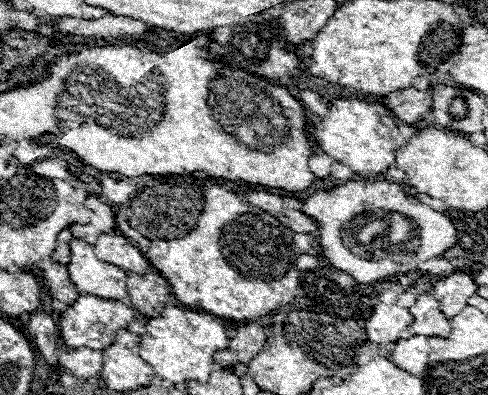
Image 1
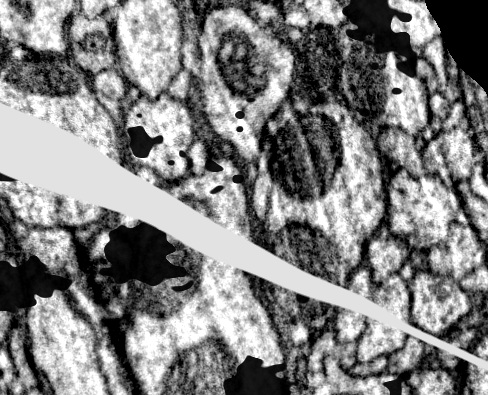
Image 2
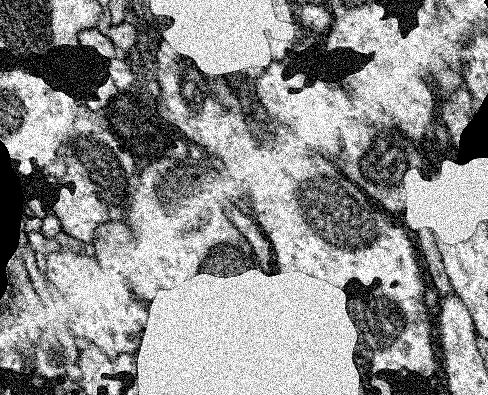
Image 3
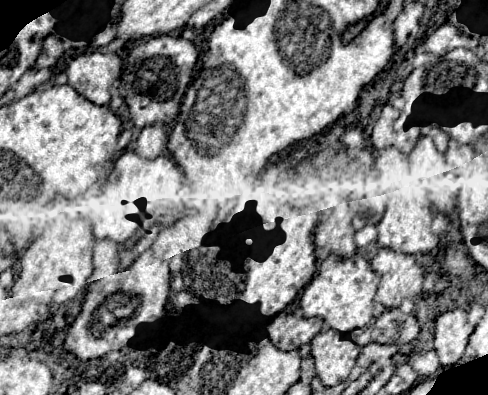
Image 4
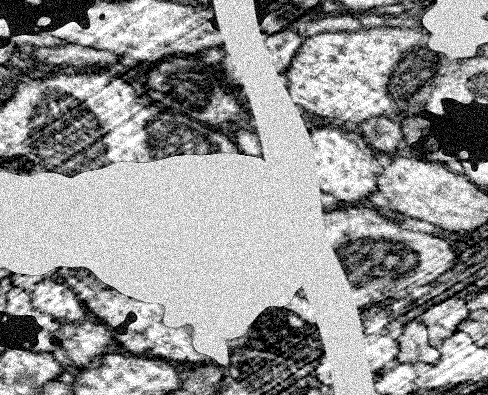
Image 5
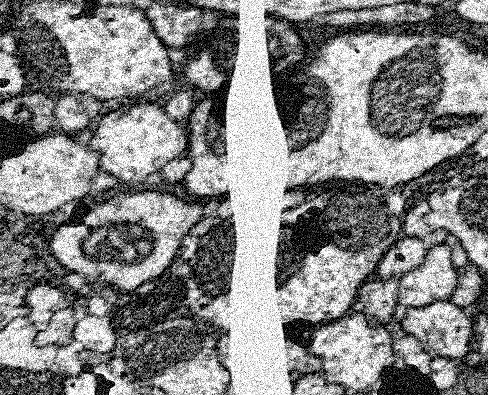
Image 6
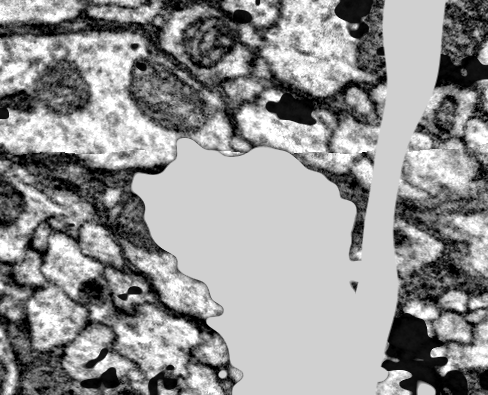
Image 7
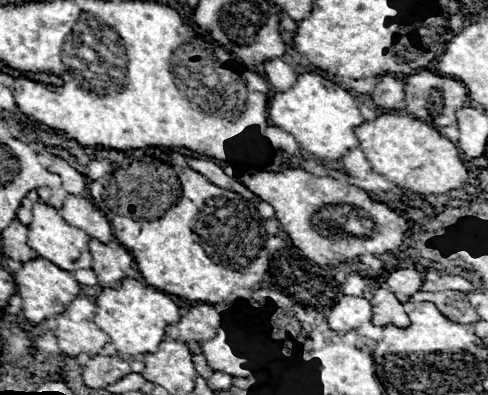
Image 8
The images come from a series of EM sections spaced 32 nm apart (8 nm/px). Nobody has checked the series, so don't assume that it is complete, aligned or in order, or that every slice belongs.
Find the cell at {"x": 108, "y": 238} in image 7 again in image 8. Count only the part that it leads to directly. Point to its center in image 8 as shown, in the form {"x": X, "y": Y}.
{"x": 81, "y": 212}

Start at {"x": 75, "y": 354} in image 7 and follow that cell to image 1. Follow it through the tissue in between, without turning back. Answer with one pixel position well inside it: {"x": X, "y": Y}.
{"x": 124, "y": 371}

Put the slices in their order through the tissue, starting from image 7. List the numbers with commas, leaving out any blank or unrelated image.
7, 3, 4, 8, 2, 6, 5, 1

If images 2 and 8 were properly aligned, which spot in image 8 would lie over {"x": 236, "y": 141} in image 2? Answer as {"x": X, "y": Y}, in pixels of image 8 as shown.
{"x": 277, "y": 180}

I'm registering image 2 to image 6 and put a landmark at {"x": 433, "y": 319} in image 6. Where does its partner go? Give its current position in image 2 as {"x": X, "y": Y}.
{"x": 426, "y": 298}

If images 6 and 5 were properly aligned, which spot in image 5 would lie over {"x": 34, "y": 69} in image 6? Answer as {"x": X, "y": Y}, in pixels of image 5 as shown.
{"x": 420, "y": 89}

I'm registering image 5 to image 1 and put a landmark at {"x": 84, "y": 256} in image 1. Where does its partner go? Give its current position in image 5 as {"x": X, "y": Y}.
{"x": 20, "y": 307}

